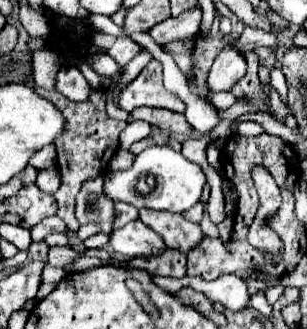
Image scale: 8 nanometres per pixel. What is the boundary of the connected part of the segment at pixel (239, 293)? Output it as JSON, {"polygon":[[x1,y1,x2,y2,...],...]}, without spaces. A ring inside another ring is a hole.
{"polygon":[[151,275,151,279,157,287,161,287,167,293,175,293,181,287,191,287,191,289,203,293,211,303,219,303,231,313,245,311,247,303,249,303,247,287,235,275,221,275,213,281,203,281,203,279,195,279,195,277,165,279,165,277,157,277,157,275]]}

